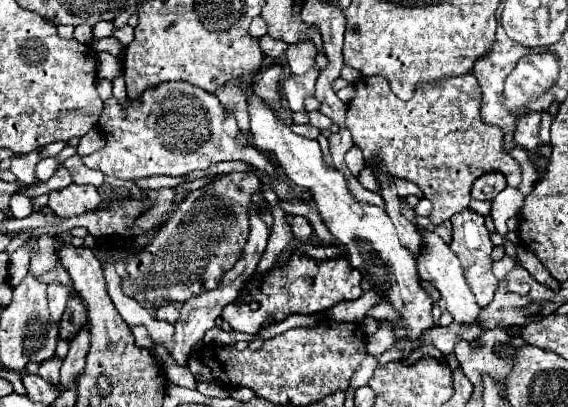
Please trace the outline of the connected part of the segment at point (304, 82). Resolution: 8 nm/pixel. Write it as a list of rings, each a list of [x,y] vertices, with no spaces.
[[[312,67],[304,75],[286,75],[282,79],[284,97],[288,101],[290,111],[304,111],[304,99],[314,95],[314,83],[318,75],[320,75],[320,69]]]

